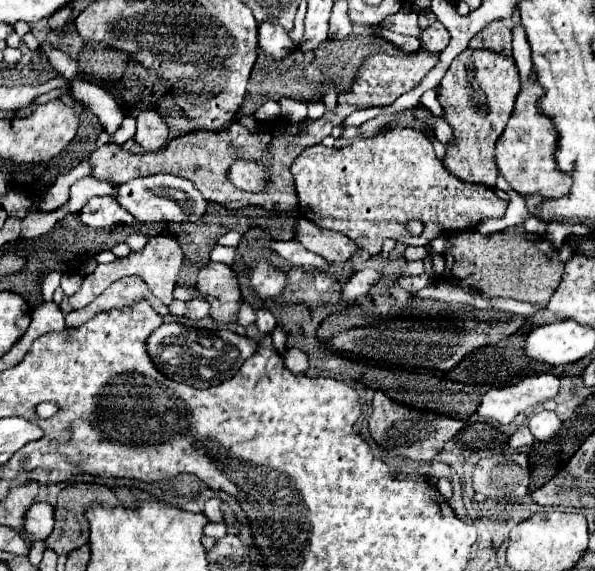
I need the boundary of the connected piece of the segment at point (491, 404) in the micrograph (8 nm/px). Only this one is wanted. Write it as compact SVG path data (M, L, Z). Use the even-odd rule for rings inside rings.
M536 374L508 388L492 388L484 394L478 414L494 418L500 424L510 424L520 412L554 398L558 386L560 382L554 374Z

